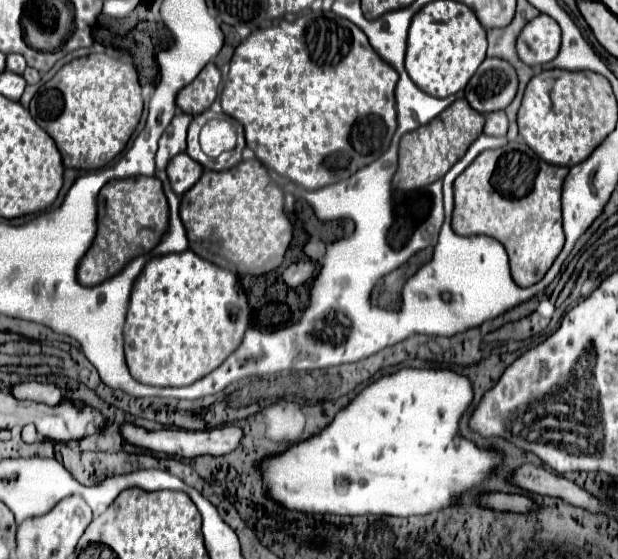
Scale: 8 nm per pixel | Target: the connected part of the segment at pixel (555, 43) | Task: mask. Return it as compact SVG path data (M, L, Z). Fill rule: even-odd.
M536 16L528 22L516 42L518 56L524 64L538 68L558 56L560 50L560 26L550 16Z

